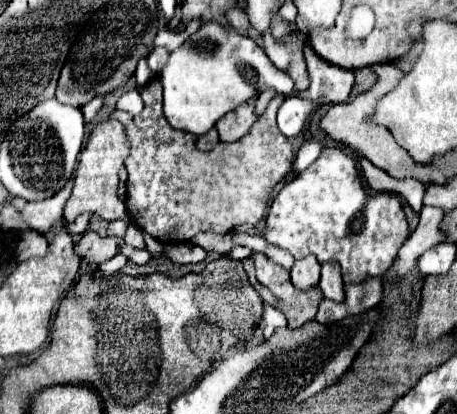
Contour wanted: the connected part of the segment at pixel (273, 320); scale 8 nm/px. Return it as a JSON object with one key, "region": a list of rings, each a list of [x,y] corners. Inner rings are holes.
{"region":[[[265,305],[265,313],[263,313],[263,333],[265,333],[265,339],[269,339],[273,335],[275,329],[279,327],[285,327],[285,317],[283,313],[279,313],[275,307],[271,305]]]}

